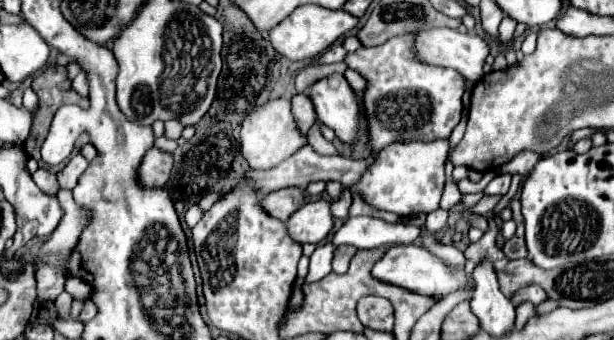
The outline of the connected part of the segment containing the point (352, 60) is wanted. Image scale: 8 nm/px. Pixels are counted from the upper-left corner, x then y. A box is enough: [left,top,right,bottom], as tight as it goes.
[345,33,473,153]

